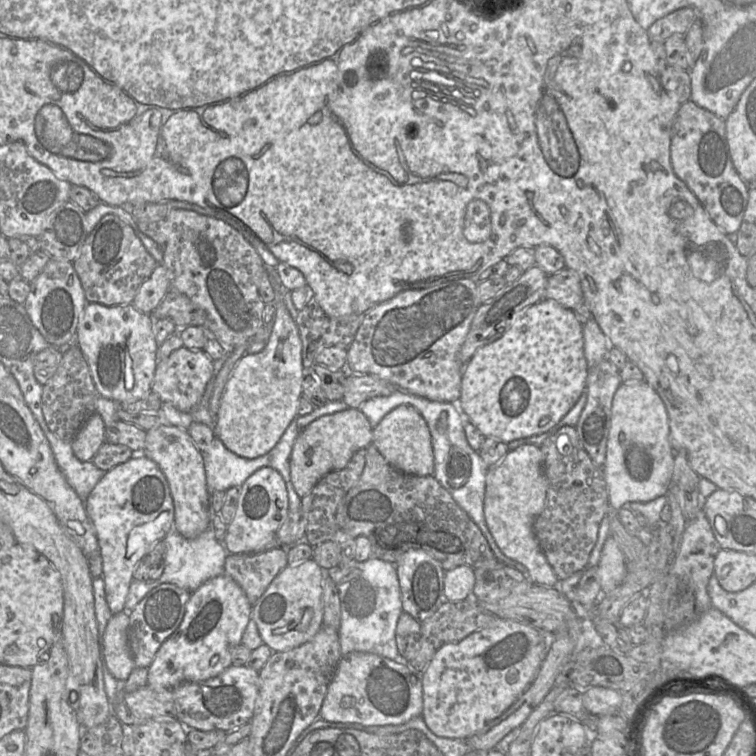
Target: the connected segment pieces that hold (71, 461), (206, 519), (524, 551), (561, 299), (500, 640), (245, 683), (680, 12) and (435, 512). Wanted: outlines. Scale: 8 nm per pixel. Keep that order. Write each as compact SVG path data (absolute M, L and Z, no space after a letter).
M56 438L57 443L51 442L56 463L69 485L86 502L105 471L95 466L93 461L80 461L73 452L71 442Z
M168 423L159 424L158 426L147 431L144 453L135 453L135 454L145 454L147 457L153 460L164 473L170 487L171 496L173 498L174 510L175 510L175 528L182 536L184 536L187 539L194 539L198 537L201 533L203 533L210 526L211 523L213 524L213 515L215 513L213 513L211 509L211 494L207 488L206 472L204 467L204 456L203 453L195 445L194 441L192 440L191 436L188 434L187 430L181 429L176 426L172 426Z
M524 444L488 468L484 515L487 526L500 550L524 565L534 584L555 587L559 579L549 564L534 532L534 521L544 508L547 478L543 470L543 453L535 444Z
M564 267L553 275L549 275L545 298L552 299L570 310L584 303L584 294L578 273Z
M497 618L493 627L477 630L458 643L437 650L422 672L423 711L427 727L439 737L466 740L514 704L535 679L546 656L550 635L510 619Z
M231 665L219 675L205 681L184 681L173 689L176 718L190 729L232 731L248 723L259 693L259 671L246 665Z
M683 7L665 15L647 29L650 44L652 41L664 43L667 38L674 34L685 35L697 19L698 14L691 7Z
M372 444L366 448L366 463L359 480L338 506L336 522L343 531L355 539L359 536L367 537L372 545L372 558L395 565L408 550L425 551L435 558L445 571L462 565L474 568L486 565L490 561L499 561L477 524L434 475L417 476L403 473L390 465Z

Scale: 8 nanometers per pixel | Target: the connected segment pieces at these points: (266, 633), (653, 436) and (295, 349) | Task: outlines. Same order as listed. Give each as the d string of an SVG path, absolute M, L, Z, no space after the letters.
M311 558L283 568L253 604L255 621L263 643L274 651L285 651L309 641L323 625L323 568Z
M645 381L622 382L614 394L611 427L603 472L609 504L617 512L631 502L648 502L666 495L672 485L675 451L669 443L669 419L658 393Z
M276 297L275 308L275 317L265 348L255 354L246 353L237 362L227 381L213 426L216 437L230 451L247 459L268 453L278 443L290 423L299 416L302 382L306 372L302 364L302 343L296 321L289 314L283 298Z

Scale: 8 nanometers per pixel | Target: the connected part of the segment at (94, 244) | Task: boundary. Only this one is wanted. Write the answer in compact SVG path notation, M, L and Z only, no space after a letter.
M106 214L87 235L72 264L87 303L118 306L132 303L141 285L150 277L158 263L128 224L114 214Z

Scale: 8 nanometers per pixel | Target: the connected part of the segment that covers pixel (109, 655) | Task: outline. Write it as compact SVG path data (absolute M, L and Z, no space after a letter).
M129 612L113 614L103 636L103 651L110 673L120 681L126 681L135 668L128 644Z

